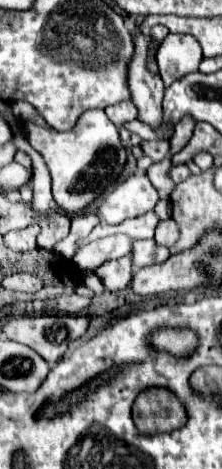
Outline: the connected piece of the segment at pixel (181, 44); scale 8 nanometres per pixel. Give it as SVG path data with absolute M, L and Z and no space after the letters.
M169 33L157 51L157 63L163 83L169 87L179 77L195 73L203 55L201 45L193 35Z

